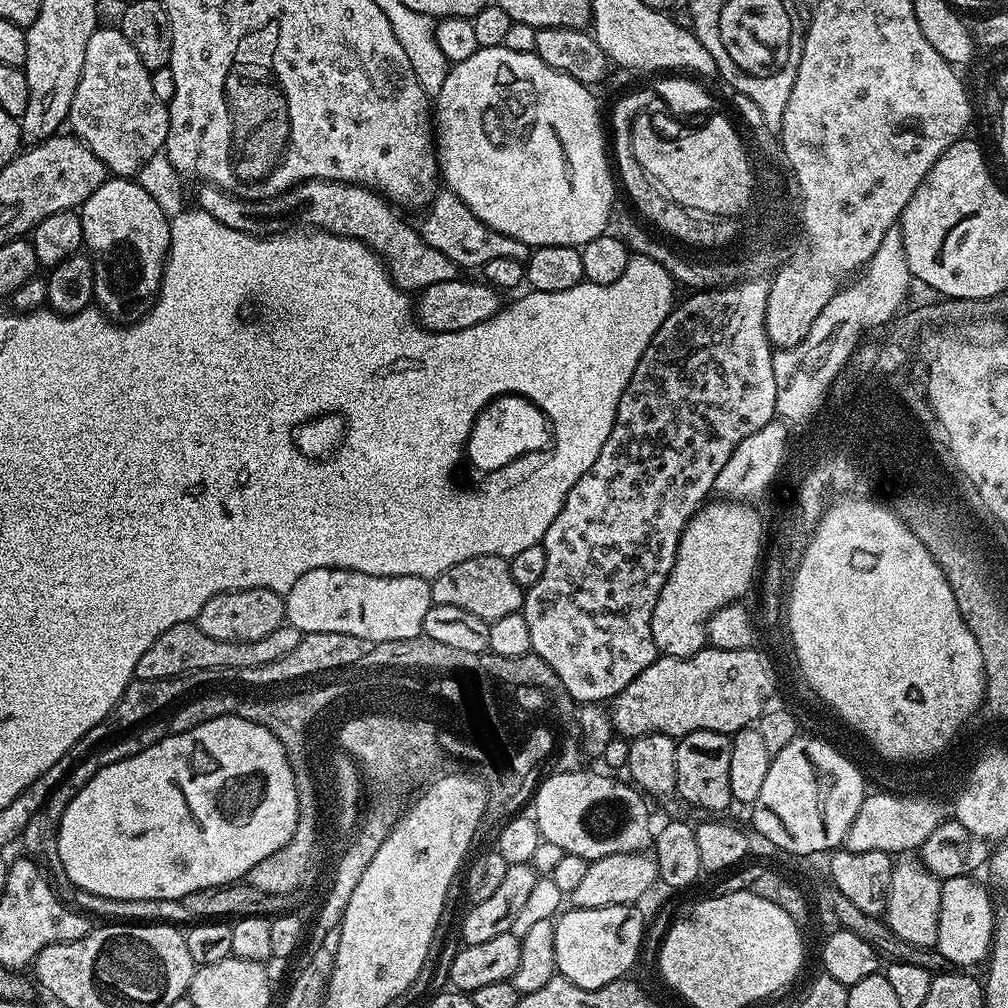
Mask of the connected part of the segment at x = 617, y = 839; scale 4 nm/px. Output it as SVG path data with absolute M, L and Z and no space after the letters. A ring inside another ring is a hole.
M556 772L546 777L536 792L534 809L540 839L555 842L565 853L578 854L578 858L586 858L589 862L610 854L644 852L647 844L649 847L654 840L654 824L652 828L652 816L648 813L649 801L631 783L623 784L615 780L615 775L606 775L600 772Z

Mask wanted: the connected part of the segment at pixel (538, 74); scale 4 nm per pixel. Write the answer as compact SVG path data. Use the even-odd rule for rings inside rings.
M503 46L498 48L477 48L470 58L455 61L442 82L442 90L434 98L434 139L436 141L436 162L439 175L446 183L447 191L453 192L486 226L498 234L518 238L518 242L527 244L529 249L542 246L570 246L580 248L586 242L605 235L609 231L608 219L612 216L612 203L618 196L618 184L610 167L610 156L606 151L606 128L600 125L600 112L596 109L596 100L592 97L593 89L587 84L562 74L537 56L535 52L519 52Z

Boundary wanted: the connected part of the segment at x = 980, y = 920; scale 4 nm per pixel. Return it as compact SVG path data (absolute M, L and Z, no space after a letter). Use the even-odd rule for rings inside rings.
M975 875L962 876L962 877L946 877L942 880L940 886L940 905L938 906L938 938L936 939L936 943L934 945L937 952L942 954L942 958L946 958L948 960L949 965L955 966L960 970L972 970L972 967L975 964L983 965L985 961L987 961L990 955L990 949L992 946L992 929L994 927L994 903L992 904L992 900L988 897L988 892L983 888L982 885L976 881L977 877Z

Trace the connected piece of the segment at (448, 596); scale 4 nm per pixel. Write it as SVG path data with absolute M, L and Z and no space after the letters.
M503 556L466 558L466 562L458 562L458 566L450 566L450 570L433 576L430 583L433 604L458 606L458 610L466 610L489 622L506 618L506 614L514 614L524 607L525 589L514 578Z

